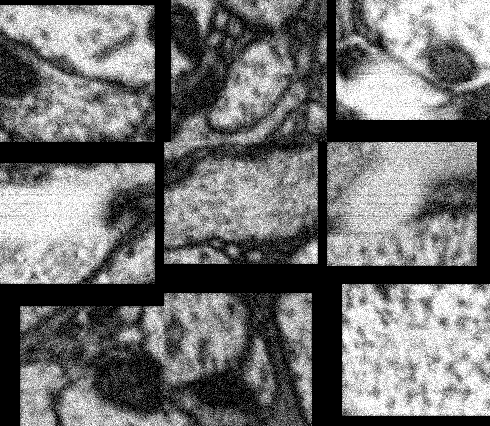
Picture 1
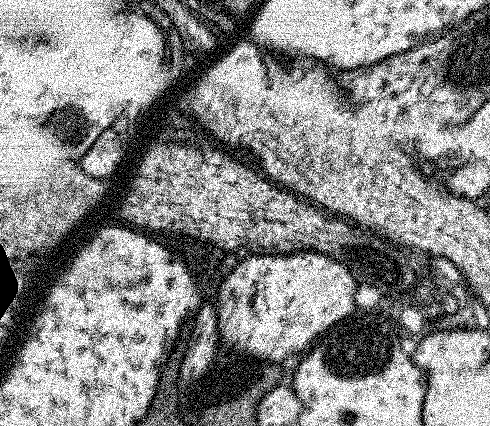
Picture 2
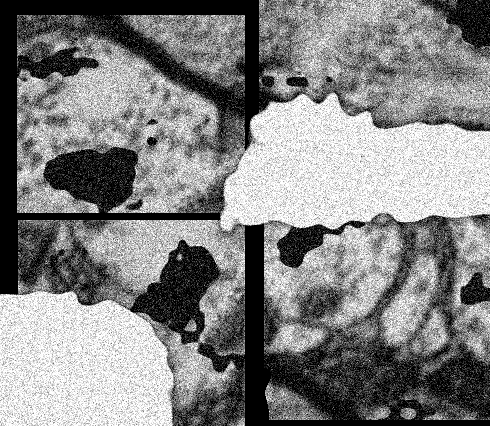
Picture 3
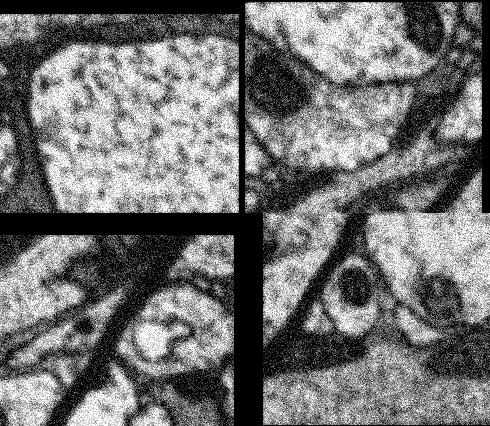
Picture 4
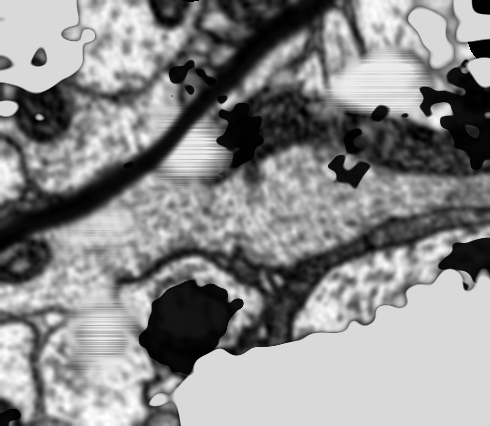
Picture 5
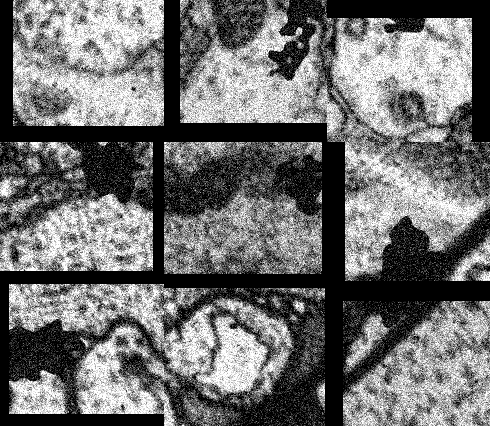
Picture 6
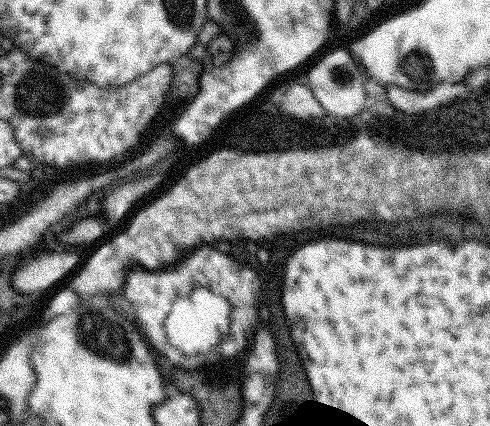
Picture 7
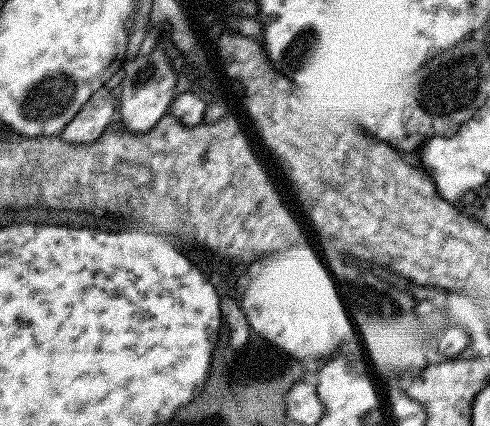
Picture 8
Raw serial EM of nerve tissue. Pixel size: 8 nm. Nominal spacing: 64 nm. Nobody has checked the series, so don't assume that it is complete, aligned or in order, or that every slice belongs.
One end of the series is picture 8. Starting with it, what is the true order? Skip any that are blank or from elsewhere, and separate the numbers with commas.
8, 2, 1, 4, 7, 5, 3, 6

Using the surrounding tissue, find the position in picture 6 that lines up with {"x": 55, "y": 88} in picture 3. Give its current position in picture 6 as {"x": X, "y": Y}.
{"x": 489, "y": 312}

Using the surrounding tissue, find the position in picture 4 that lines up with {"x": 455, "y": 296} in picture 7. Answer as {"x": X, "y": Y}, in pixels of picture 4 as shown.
{"x": 204, "y": 92}

